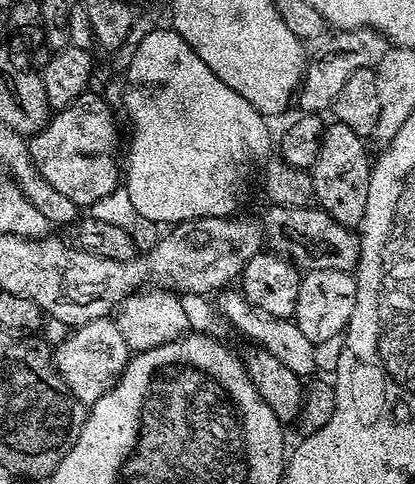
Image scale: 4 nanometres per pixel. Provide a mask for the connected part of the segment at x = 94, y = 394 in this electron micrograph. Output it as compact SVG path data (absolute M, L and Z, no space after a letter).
M107 317L88 321L85 325L75 328L68 337L57 344L56 349L56 355L53 354L52 357L55 368L65 379L66 385L72 390L74 397L80 399L85 405L99 401L108 390L115 386L132 355L132 351L127 347L127 343L119 331L117 322Z

